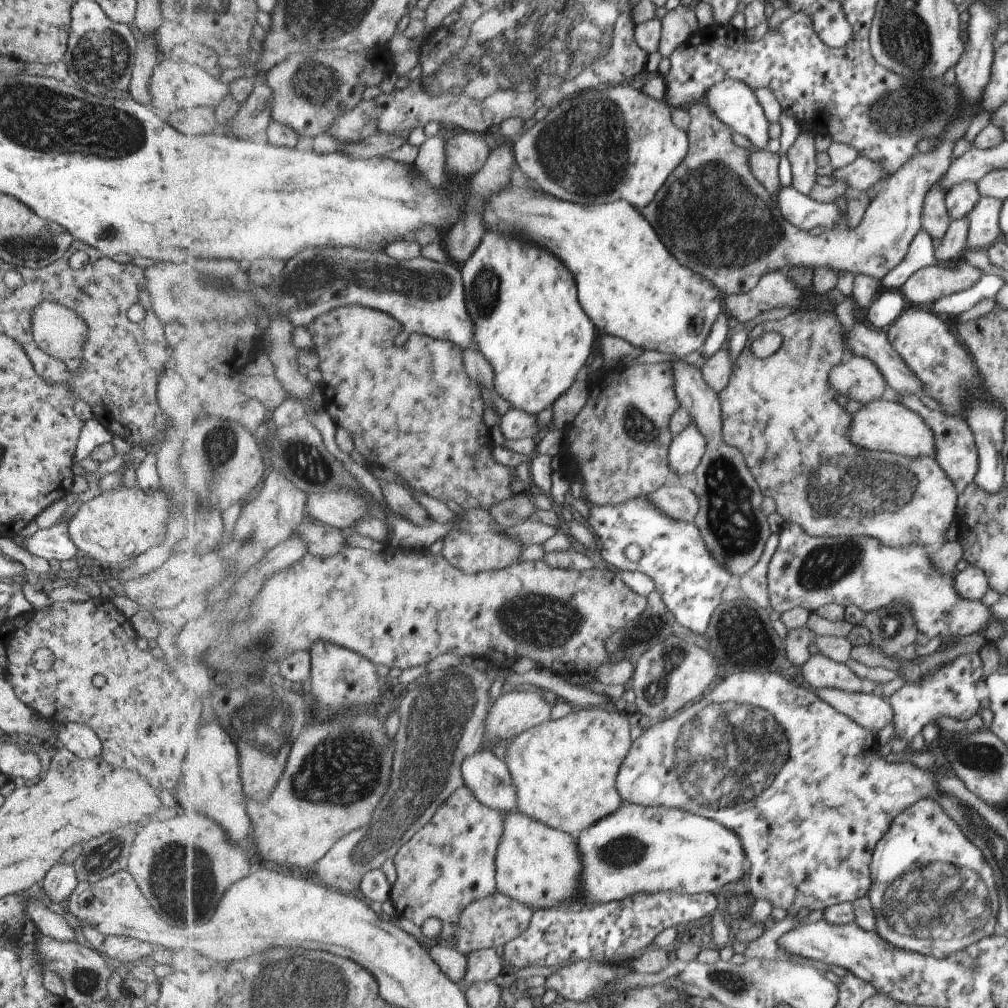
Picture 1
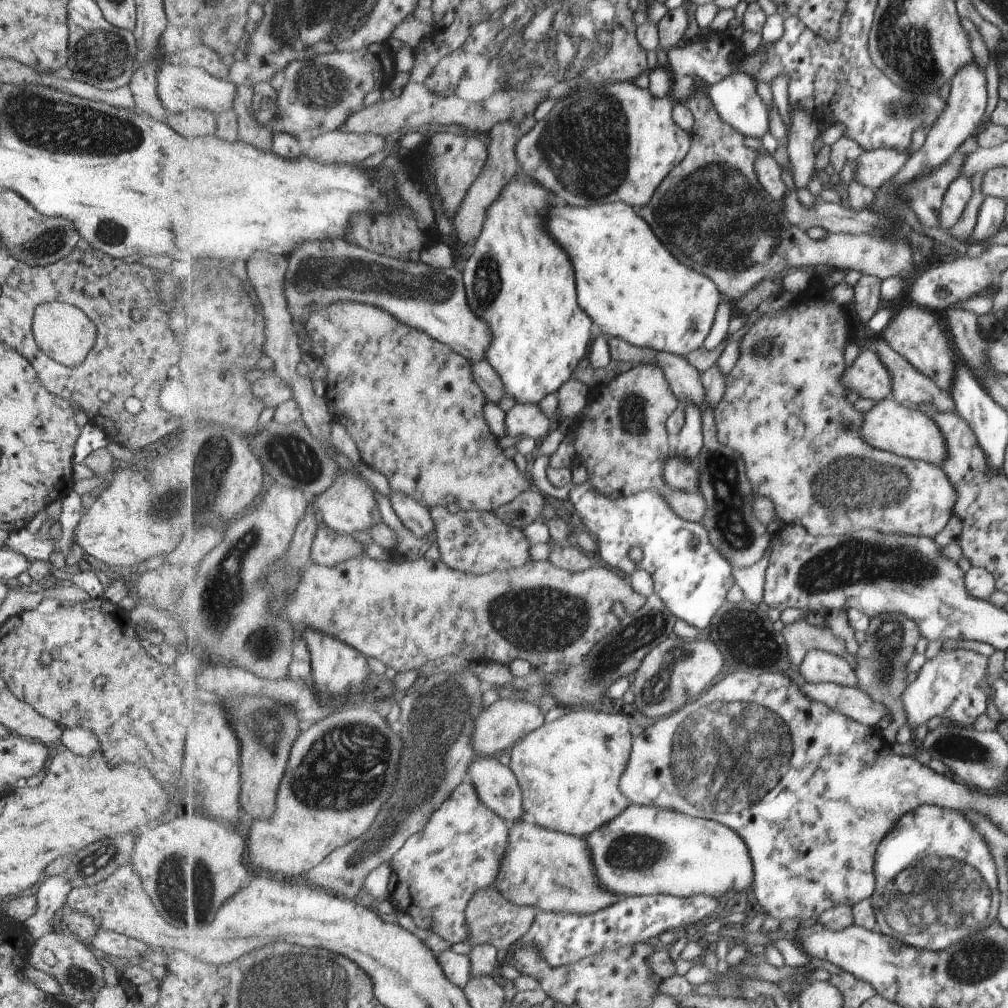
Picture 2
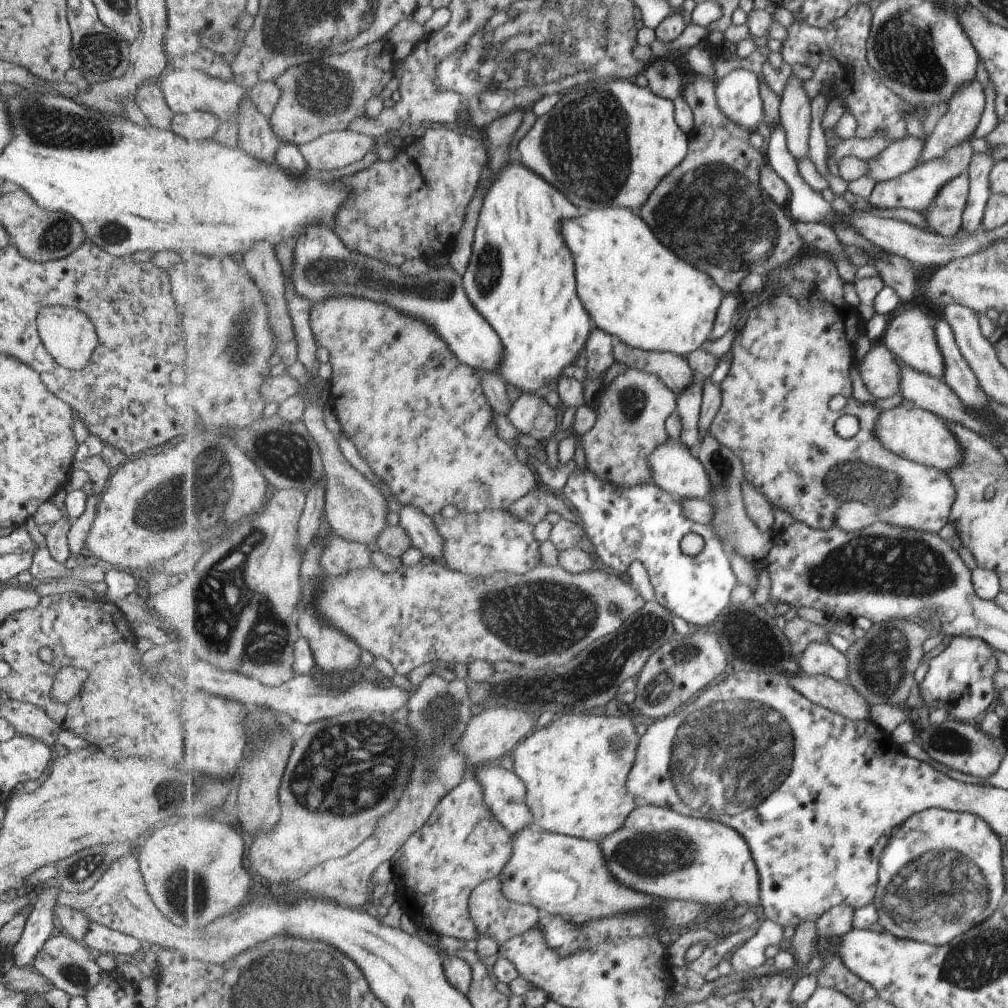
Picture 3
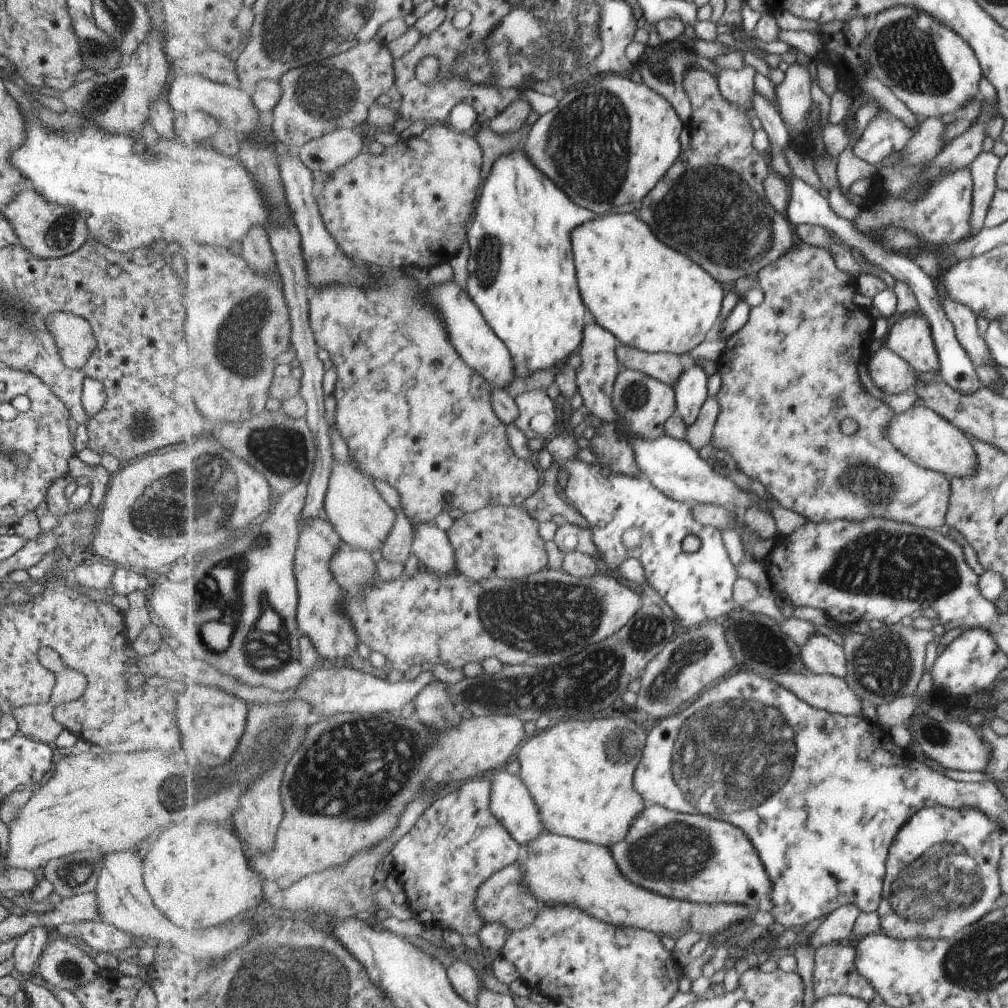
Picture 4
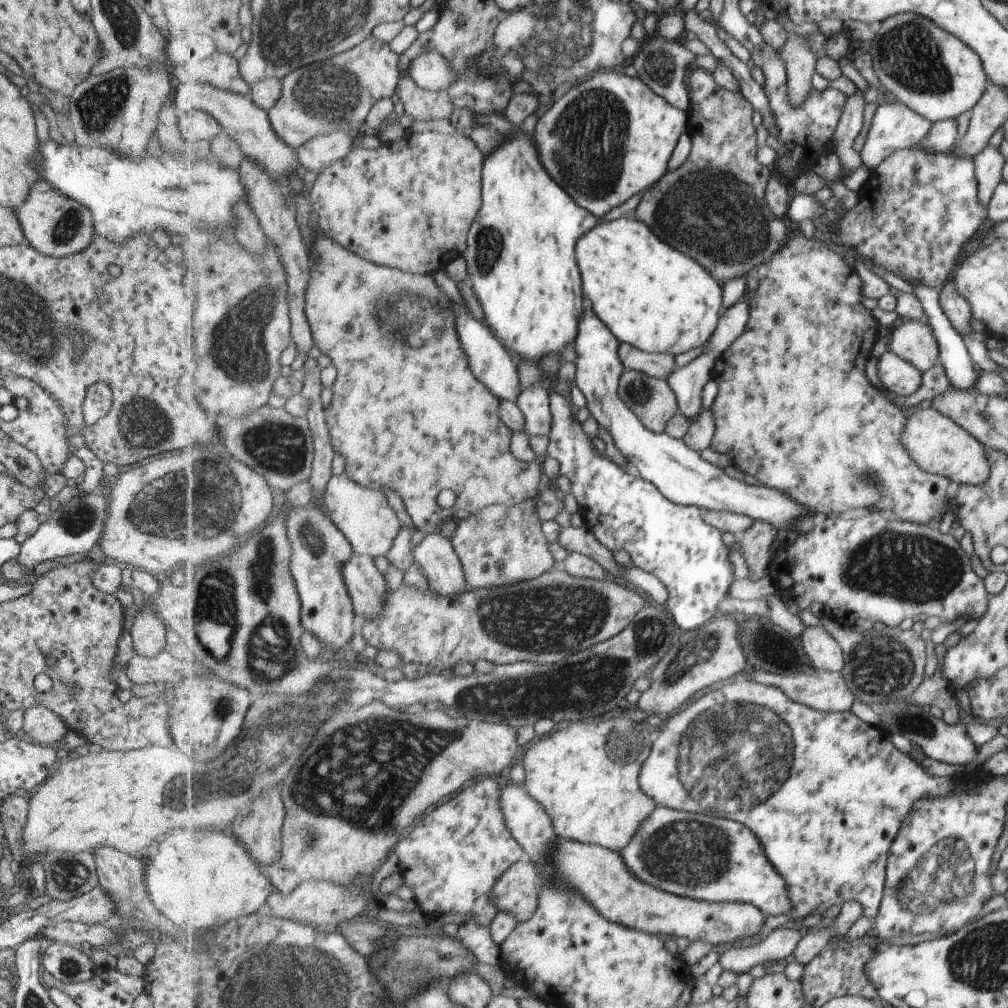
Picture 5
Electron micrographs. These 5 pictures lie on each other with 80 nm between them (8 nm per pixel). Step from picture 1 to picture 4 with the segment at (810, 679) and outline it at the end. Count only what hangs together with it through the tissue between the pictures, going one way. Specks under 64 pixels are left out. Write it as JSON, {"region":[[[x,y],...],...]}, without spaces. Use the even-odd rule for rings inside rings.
{"region":[[[817,632],[802,645],[802,657],[807,672],[829,673],[845,677],[848,673],[848,656],[837,642]]]}

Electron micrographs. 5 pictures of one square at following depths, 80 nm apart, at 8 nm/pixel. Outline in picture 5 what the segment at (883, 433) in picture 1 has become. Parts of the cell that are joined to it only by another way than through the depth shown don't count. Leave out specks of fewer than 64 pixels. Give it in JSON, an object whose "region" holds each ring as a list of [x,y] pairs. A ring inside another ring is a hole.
{"region":[[[931,407],[917,409],[910,417],[906,416],[906,425],[900,438],[917,466],[934,475],[948,478],[952,486],[983,485],[989,478],[990,464],[985,446],[938,410]]]}

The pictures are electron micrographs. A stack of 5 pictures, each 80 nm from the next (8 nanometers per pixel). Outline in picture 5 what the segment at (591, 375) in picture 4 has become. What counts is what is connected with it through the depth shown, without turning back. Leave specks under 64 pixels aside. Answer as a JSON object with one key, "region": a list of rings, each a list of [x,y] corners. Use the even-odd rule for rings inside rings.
{"region":[[[586,304],[586,311],[580,318],[577,338],[574,342],[576,347],[576,386],[581,390],[587,400],[587,408],[596,422],[610,433],[608,444],[616,447],[629,462],[634,472],[651,481],[665,495],[665,498],[672,499],[674,503],[691,506],[697,505],[705,511],[729,511],[737,515],[751,517],[755,521],[765,521],[779,531],[791,529],[793,524],[799,524],[801,520],[811,516],[816,521],[817,514],[803,503],[796,501],[791,495],[784,493],[765,484],[760,486],[747,484],[743,480],[727,476],[727,472],[720,466],[715,466],[699,451],[693,450],[684,439],[676,439],[673,435],[656,433],[650,431],[641,419],[633,412],[633,409],[620,397],[620,380],[624,376],[626,367],[620,357],[620,339],[613,334],[613,331],[597,316],[591,304]]]}

